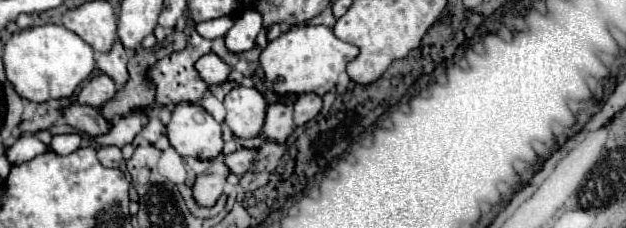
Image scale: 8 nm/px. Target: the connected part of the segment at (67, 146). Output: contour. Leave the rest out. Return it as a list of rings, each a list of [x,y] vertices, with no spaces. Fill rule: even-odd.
[[[54,134],[52,136],[52,150],[58,154],[70,154],[80,148],[82,136],[80,134]]]

